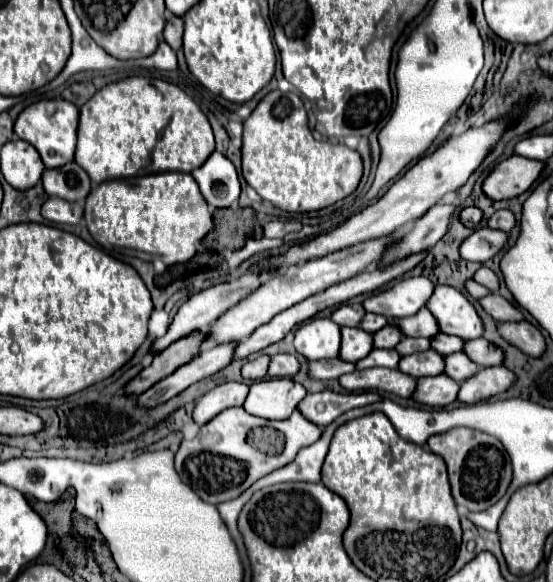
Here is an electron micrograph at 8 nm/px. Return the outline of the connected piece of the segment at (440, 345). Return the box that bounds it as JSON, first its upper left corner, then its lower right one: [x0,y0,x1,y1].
[432,334,464,356]

